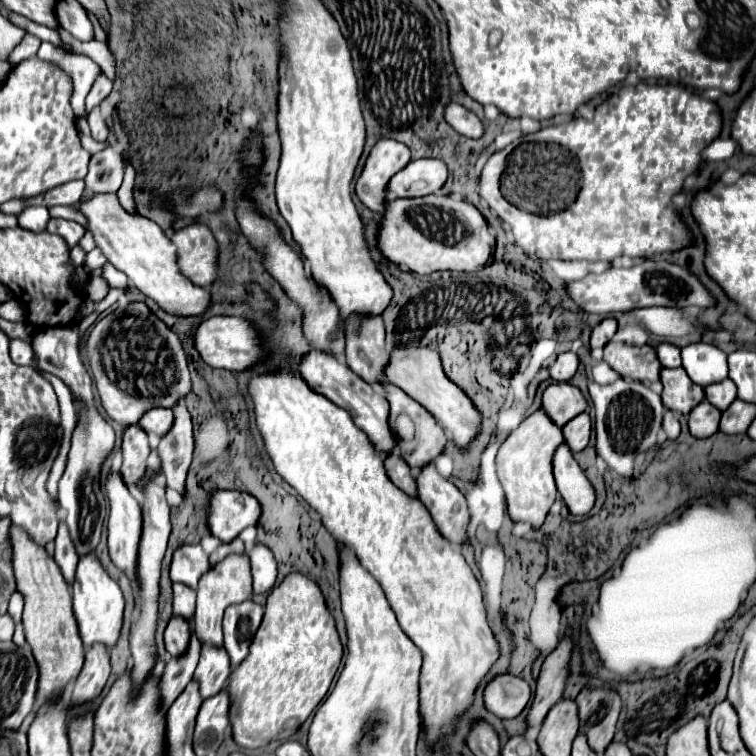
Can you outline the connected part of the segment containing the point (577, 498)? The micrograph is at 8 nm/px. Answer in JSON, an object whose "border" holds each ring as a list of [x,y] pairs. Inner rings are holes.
{"border":[[[560,445],[554,455],[554,479],[572,515],[588,515],[596,503],[596,491],[580,465],[576,463],[568,445]]]}

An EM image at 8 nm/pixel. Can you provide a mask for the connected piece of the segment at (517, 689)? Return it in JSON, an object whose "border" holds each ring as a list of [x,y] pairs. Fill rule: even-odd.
{"border":[[[500,675],[488,683],[484,691],[486,709],[500,719],[518,717],[530,701],[530,687],[524,679],[514,675]]]}

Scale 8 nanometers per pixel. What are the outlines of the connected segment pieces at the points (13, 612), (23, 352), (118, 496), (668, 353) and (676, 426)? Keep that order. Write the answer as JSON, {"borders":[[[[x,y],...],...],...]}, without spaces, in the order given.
{"borders":[[[[16,591],[14,595],[12,595],[12,599],[10,599],[10,609],[8,609],[8,613],[10,613],[10,617],[14,619],[14,623],[20,623],[22,621],[22,595]]],[[[11,339],[9,344],[9,354],[14,363],[18,365],[34,365],[34,351],[30,342],[23,341],[22,339]]],[[[114,473],[108,475],[106,479],[106,495],[110,499],[110,519],[108,519],[108,547],[110,547],[110,557],[114,565],[136,585],[138,575],[136,575],[136,557],[140,549],[140,533],[142,533],[142,509],[138,501],[130,495],[122,479],[116,479]]],[[[660,343],[656,351],[658,351],[658,359],[660,359],[662,367],[680,367],[682,365],[678,347],[674,347],[670,343]]],[[[668,411],[664,415],[664,431],[666,431],[668,439],[672,439],[672,441],[678,439],[678,435],[680,435],[680,421],[676,419],[676,415],[672,411]]]]}

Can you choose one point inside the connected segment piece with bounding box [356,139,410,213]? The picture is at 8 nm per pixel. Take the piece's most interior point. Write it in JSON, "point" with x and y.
{"point":[387,158]}

